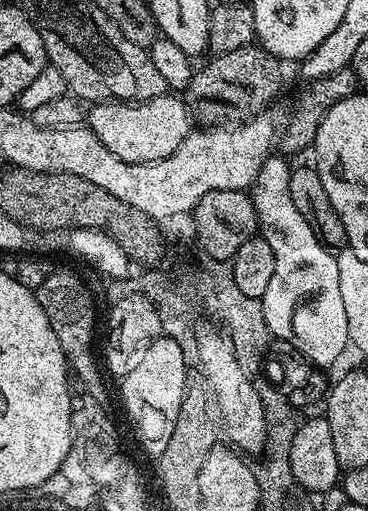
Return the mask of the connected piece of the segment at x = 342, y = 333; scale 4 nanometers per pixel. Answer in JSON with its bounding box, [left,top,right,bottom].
[252,159,350,369]

